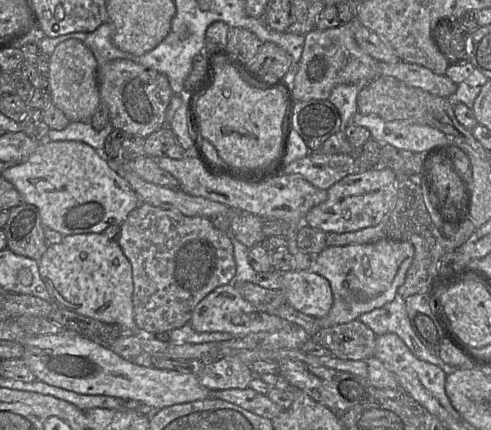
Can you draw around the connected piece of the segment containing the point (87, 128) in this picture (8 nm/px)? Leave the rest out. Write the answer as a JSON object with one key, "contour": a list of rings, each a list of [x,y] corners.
{"contour":[[[91,121],[70,122],[63,130],[50,129],[47,139],[51,141],[81,141],[104,154],[105,140],[114,129],[111,122],[108,122],[101,130],[95,130]]]}

